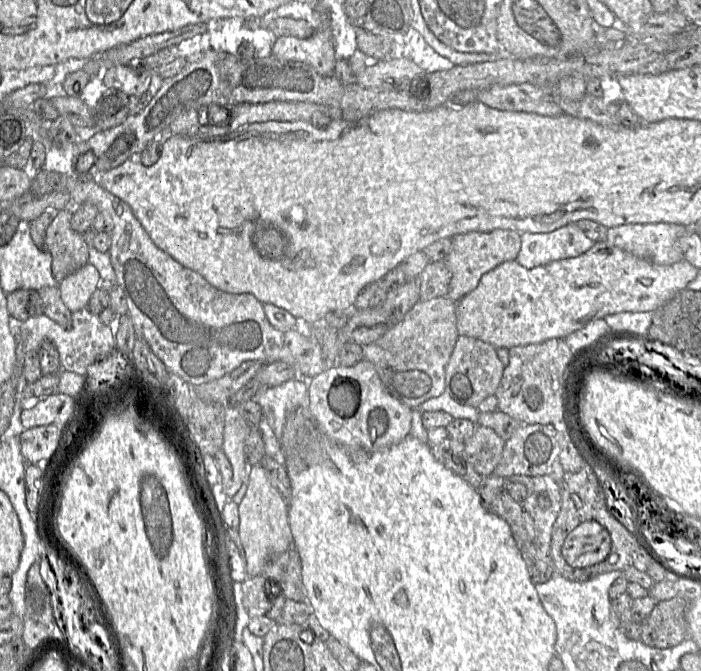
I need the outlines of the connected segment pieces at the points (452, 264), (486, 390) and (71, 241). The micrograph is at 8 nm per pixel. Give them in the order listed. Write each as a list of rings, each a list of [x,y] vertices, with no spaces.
[[[496,229],[490,232],[470,232],[452,238],[452,248],[445,259],[451,271],[447,296],[455,302],[472,292],[482,276],[504,262],[516,260],[522,245],[521,233]]]
[[[459,335],[446,366],[445,393],[461,405],[477,407],[487,397],[495,395],[504,369],[494,346],[473,337]]]
[[[72,208],[58,211],[46,228],[45,249],[52,257],[52,274],[59,283],[89,263],[89,250],[84,235],[72,229]]]

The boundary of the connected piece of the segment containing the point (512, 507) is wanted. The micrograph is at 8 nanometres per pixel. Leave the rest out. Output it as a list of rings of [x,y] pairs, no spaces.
[[[549,475],[485,477],[477,488],[485,509],[504,519],[511,528],[518,549],[534,585],[548,582],[555,573],[551,541],[553,525],[561,509],[560,486]]]

